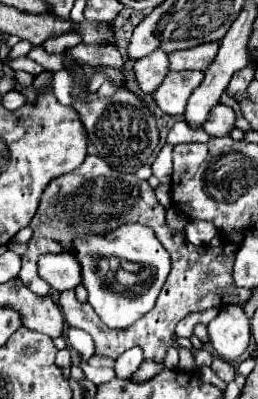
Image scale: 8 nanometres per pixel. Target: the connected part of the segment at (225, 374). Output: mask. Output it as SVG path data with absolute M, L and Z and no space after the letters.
M214 357L214 361L212 361L212 371L214 371L222 381L226 381L226 383L234 381L234 375L236 375L234 365L228 363L228 361L224 361L224 359L220 359L220 357Z

